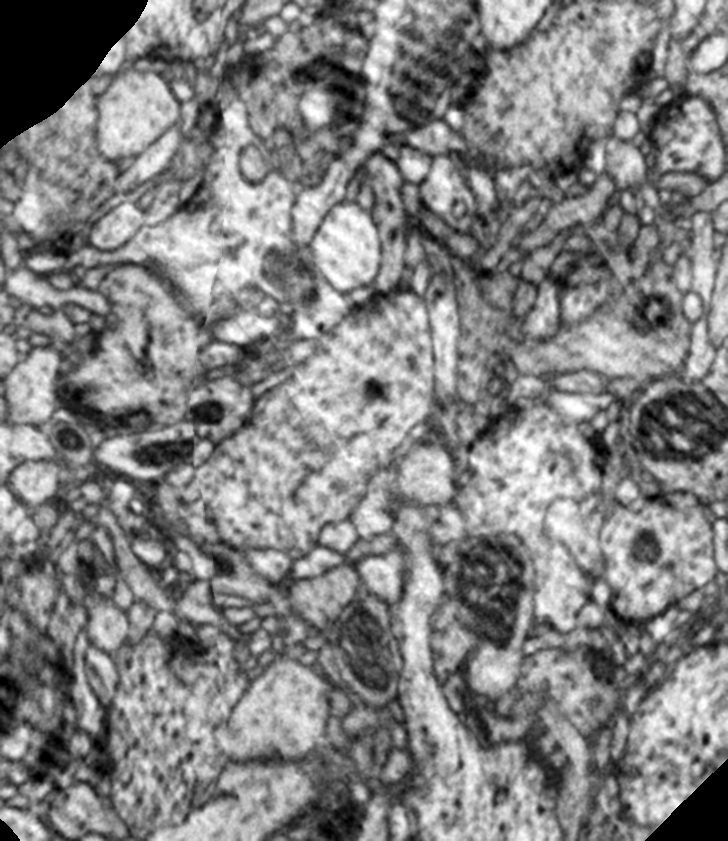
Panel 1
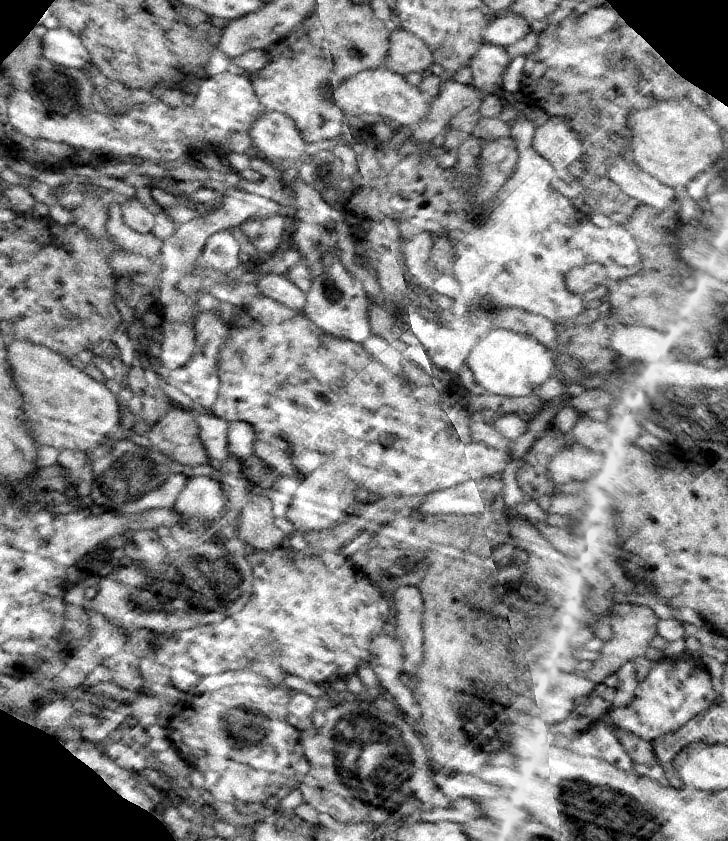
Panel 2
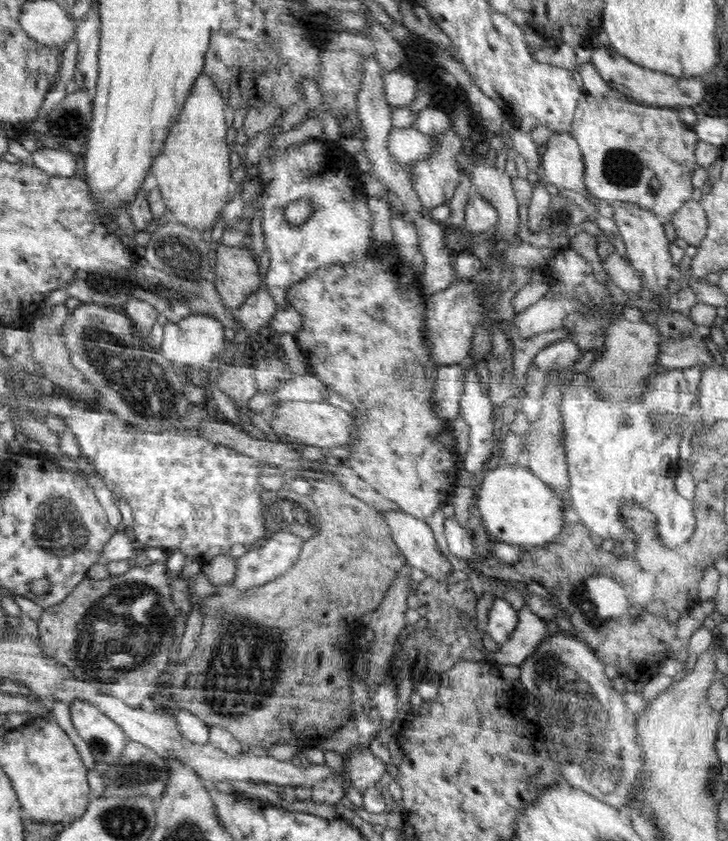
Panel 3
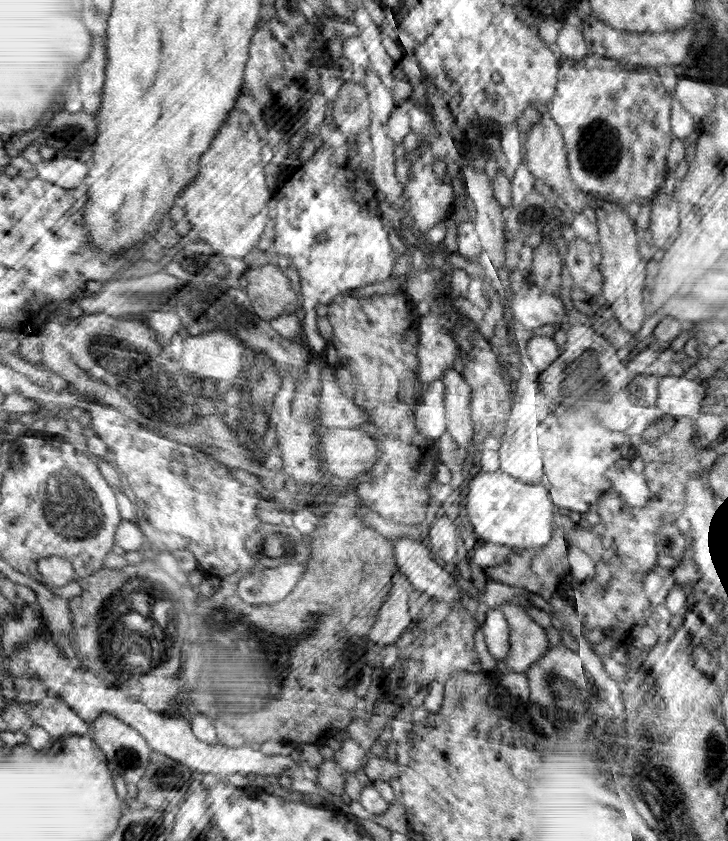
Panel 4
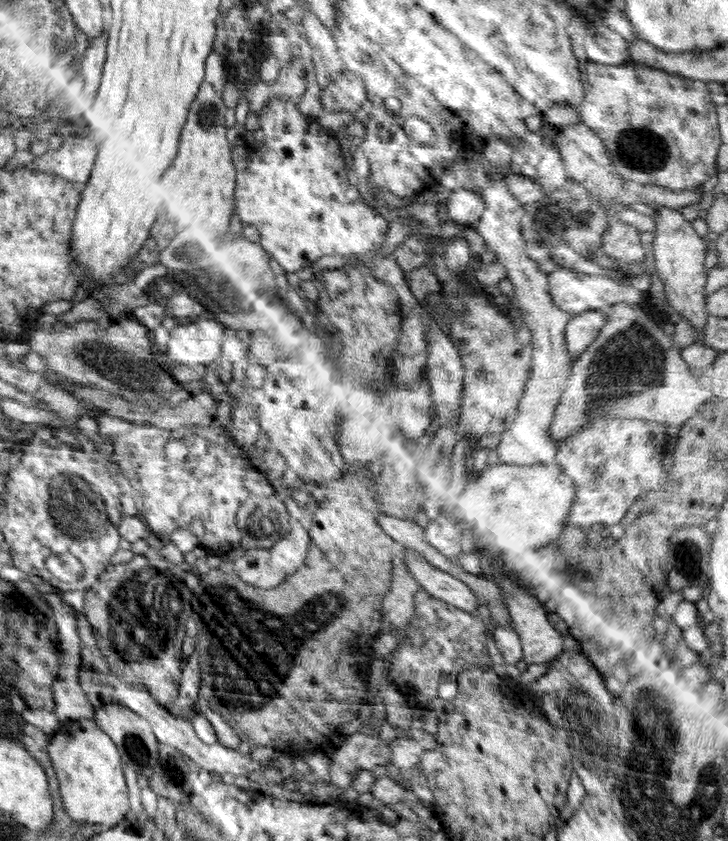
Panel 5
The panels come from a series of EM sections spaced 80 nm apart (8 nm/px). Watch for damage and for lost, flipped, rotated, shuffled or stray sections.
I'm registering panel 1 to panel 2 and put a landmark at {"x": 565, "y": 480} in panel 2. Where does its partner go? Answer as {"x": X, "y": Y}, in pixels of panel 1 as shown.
{"x": 464, "y": 203}

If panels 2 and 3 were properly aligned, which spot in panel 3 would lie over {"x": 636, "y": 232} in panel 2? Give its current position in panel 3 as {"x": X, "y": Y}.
{"x": 699, "y": 527}

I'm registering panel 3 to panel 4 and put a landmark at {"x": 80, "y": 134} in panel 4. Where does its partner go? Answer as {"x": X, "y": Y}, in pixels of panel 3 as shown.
{"x": 71, "y": 120}

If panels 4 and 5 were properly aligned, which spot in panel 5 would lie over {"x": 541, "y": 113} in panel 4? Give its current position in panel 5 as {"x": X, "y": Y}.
{"x": 565, "y": 113}

